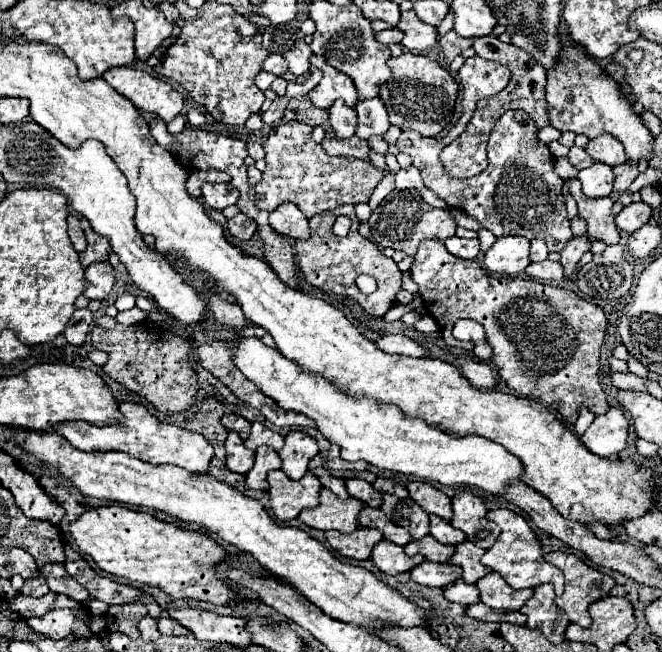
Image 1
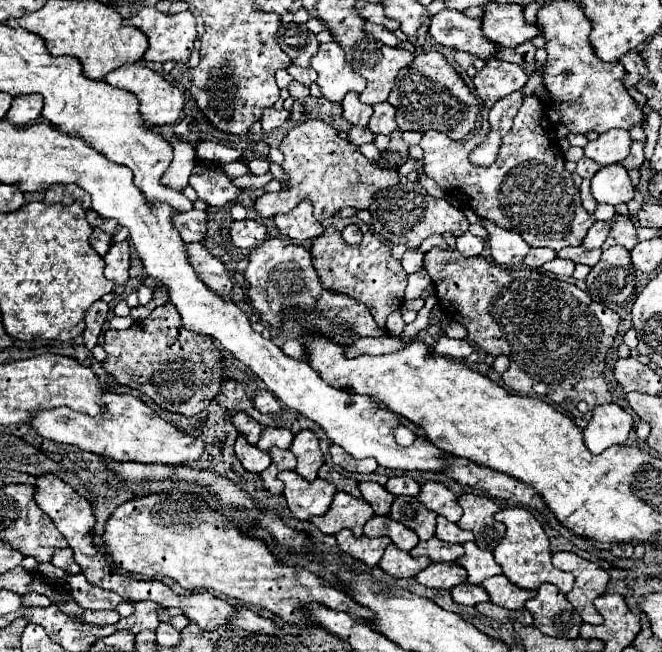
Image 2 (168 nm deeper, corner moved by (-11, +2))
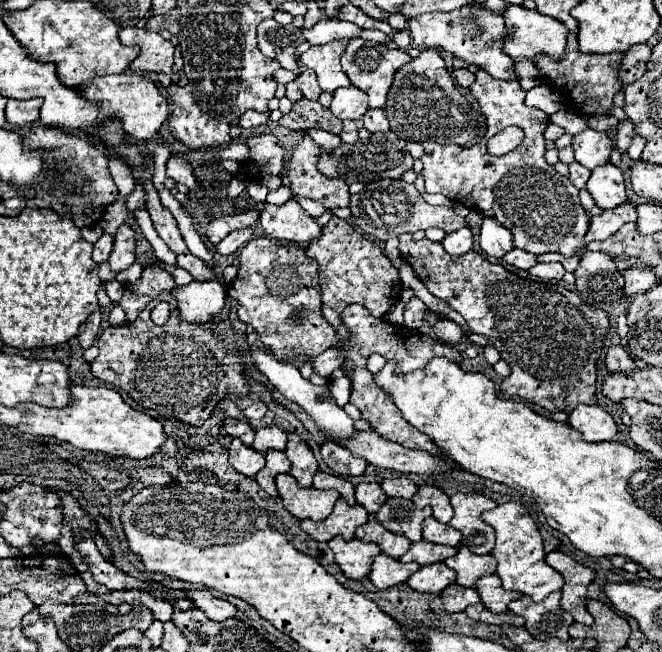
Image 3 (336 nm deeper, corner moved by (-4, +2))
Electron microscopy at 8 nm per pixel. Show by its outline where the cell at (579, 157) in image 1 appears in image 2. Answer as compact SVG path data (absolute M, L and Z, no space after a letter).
M585 156L577 162L577 174L579 174L581 178L593 178L599 168L601 168L599 164L595 164L591 158L585 158Z

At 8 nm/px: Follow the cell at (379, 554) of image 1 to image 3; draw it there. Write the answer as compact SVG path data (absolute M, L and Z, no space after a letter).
M378 554L372 562L372 572L368 578L378 590L384 590L384 588L392 588L400 582L406 582L418 568L420 566L416 562L402 564L396 558L390 558L386 554Z

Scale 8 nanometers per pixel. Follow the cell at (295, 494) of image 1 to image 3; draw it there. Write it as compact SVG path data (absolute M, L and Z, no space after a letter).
M278 474L276 486L284 508L298 520L326 520L326 516L332 514L334 502L340 498L340 494L334 490L300 488L290 474Z

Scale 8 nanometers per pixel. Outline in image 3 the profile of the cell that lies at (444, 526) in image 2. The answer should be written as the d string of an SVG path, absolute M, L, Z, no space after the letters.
M426 518L422 524L422 538L432 544L448 544L448 546L460 546L460 532L456 532L452 526L442 524L434 518Z

